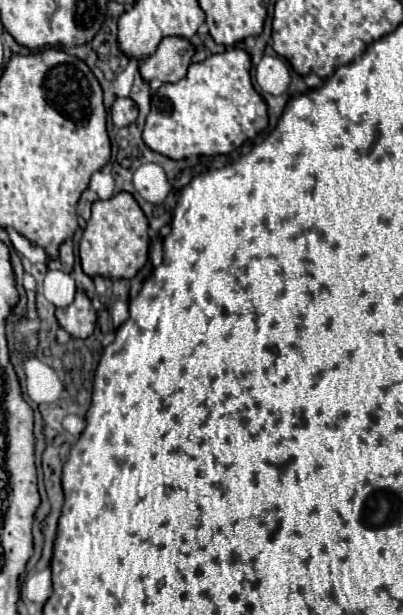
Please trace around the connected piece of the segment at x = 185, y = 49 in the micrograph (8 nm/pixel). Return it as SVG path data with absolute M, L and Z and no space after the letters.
M165 37L157 51L141 63L141 75L145 81L161 79L163 83L175 83L185 77L193 55L195 45L191 39Z

